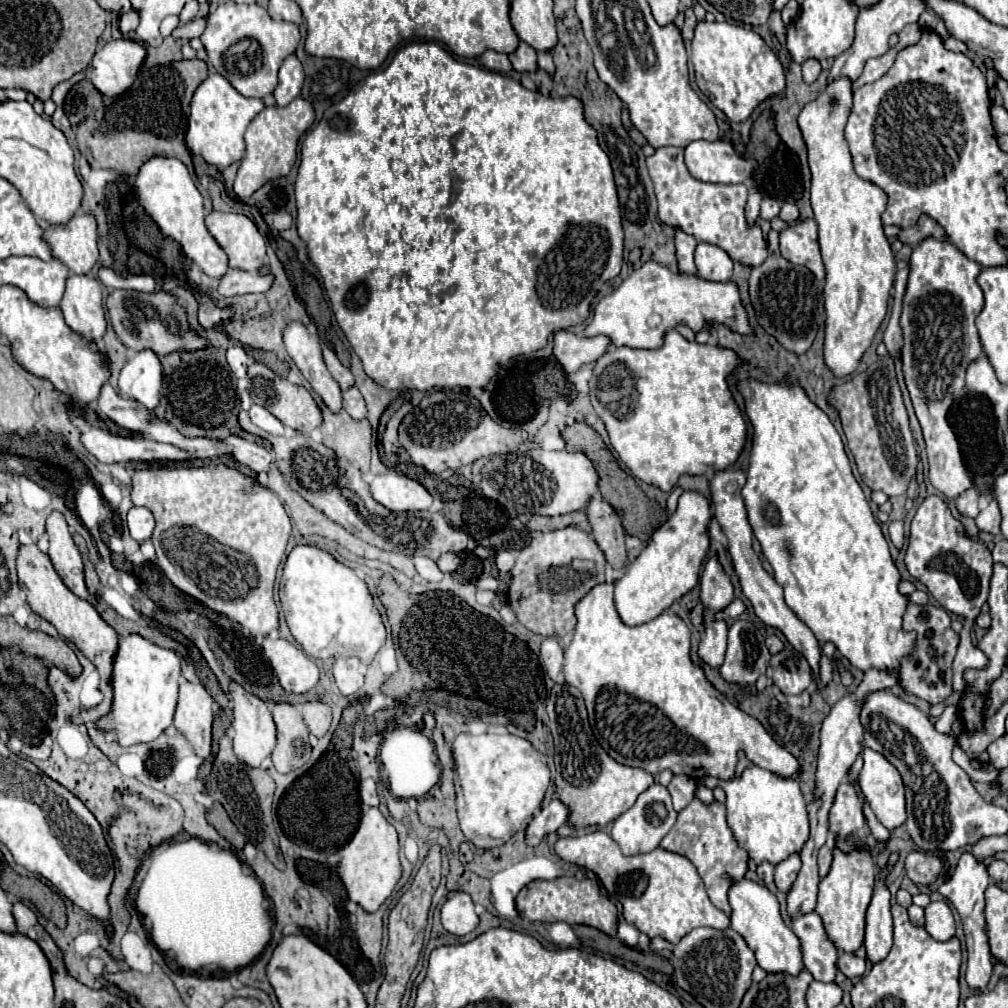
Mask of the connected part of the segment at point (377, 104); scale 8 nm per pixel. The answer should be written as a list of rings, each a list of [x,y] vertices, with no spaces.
[[[437,42],[407,44],[405,48],[401,48],[393,56],[391,64],[385,70],[369,74],[365,78],[365,84],[355,94],[349,94],[347,98],[343,98],[341,102],[337,102],[337,104],[333,104],[325,110],[321,122],[311,132],[307,132],[303,146],[301,146],[301,164],[299,164],[299,174],[297,174],[297,182],[295,182],[295,200],[297,200],[297,230],[299,230],[299,236],[305,240],[309,258],[313,260],[313,264],[319,268],[319,272],[323,276],[323,286],[327,290],[329,300],[331,300],[335,318],[337,318],[343,334],[347,336],[351,348],[361,358],[365,372],[377,384],[381,384],[385,388],[413,388],[413,390],[455,388],[455,386],[459,386],[459,388],[475,388],[475,386],[483,388],[499,372],[499,366],[507,364],[511,358],[515,358],[519,354],[537,352],[547,344],[547,340],[553,332],[567,330],[571,326],[581,324],[589,316],[591,300],[595,298],[601,284],[607,282],[609,278],[617,276],[619,270],[621,270],[621,262],[623,262],[624,233],[623,228],[621,228],[621,210],[619,210],[619,202],[617,202],[613,168],[611,168],[611,160],[607,158],[607,154],[601,150],[601,146],[597,142],[597,134],[595,134],[593,126],[583,118],[583,102],[579,102],[579,98],[571,98],[571,96],[549,98],[549,96],[543,96],[541,92],[523,88],[517,80],[503,76],[499,72],[487,70],[487,68],[477,68],[477,66],[471,66],[471,64],[465,64],[465,62],[457,62]]]

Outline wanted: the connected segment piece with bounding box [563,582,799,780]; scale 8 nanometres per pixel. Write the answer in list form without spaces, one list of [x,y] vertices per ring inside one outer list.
[[[603,582],[593,586],[577,602],[577,626],[571,644],[565,648],[563,664],[565,680],[583,694],[593,734],[603,750],[619,764],[643,768],[655,776],[669,768],[673,774],[687,774],[691,778],[713,776],[719,780],[731,780],[735,776],[737,752],[743,750],[753,764],[779,776],[795,778],[799,762],[795,762],[787,750],[777,746],[755,718],[741,712],[715,690],[705,678],[703,668],[691,660],[691,632],[687,624],[677,614],[663,612],[651,622],[627,626],[615,610],[613,588],[613,582]]]

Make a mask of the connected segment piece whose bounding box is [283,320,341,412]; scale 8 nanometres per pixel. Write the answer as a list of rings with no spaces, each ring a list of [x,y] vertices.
[[[295,320],[285,326],[283,344],[287,354],[309,380],[313,390],[323,398],[323,402],[333,412],[341,410],[341,390],[323,362],[323,340],[319,334],[309,334],[307,326]]]

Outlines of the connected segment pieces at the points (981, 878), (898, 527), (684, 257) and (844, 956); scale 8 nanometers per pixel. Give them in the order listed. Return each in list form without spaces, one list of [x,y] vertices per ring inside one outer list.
[[[963,854],[959,864],[957,864],[957,870],[955,874],[951,876],[951,880],[947,884],[941,884],[937,888],[937,892],[945,898],[949,898],[959,916],[961,916],[961,922],[963,922],[963,932],[965,932],[965,944],[967,944],[967,954],[969,954],[969,960],[967,960],[967,984],[971,988],[985,988],[989,978],[991,978],[991,970],[993,970],[993,962],[991,962],[991,950],[989,950],[989,938],[987,938],[987,924],[985,924],[985,890],[989,886],[989,874],[987,874],[987,868],[985,864],[977,862],[971,854]]]
[[[891,522],[891,524],[889,524],[889,538],[891,538],[891,544],[893,544],[897,550],[903,548],[903,542],[905,542],[903,522]]]
[[[675,226],[675,248],[677,248],[677,264],[681,274],[697,274],[695,262],[693,262],[693,252],[697,248],[697,240],[691,234],[685,234]]]
[[[839,952],[837,966],[847,978],[859,978],[865,972],[865,958],[859,958],[859,956],[847,954],[847,952]]]

